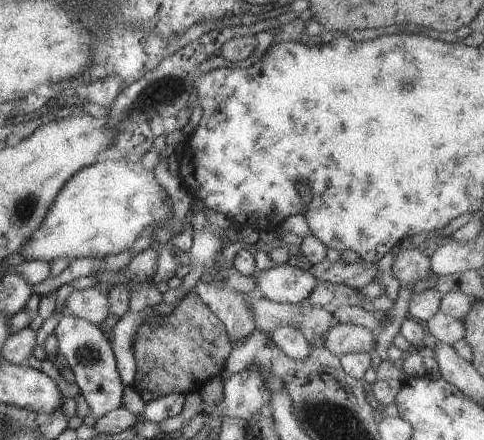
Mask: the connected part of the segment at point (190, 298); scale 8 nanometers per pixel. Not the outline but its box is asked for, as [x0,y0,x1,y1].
[132,291,232,398]

